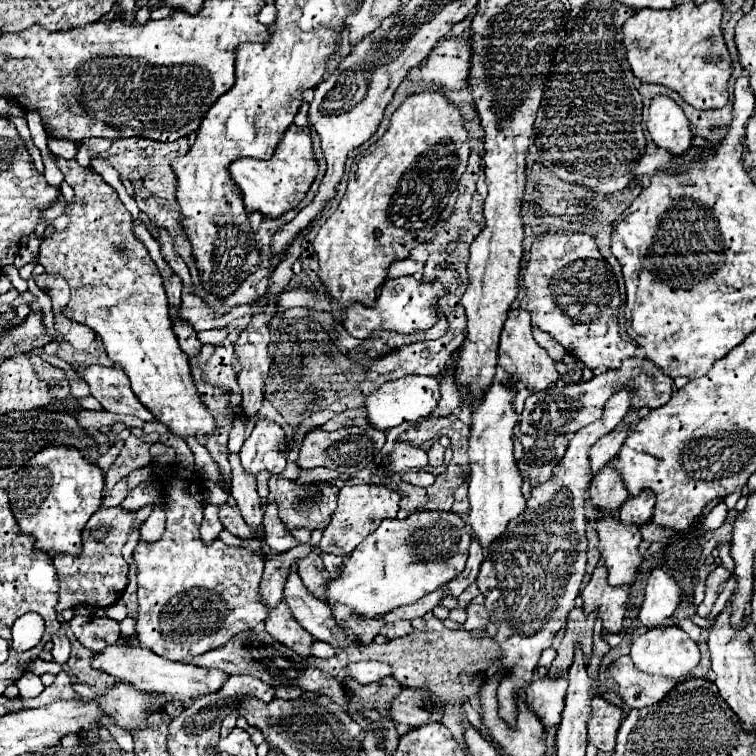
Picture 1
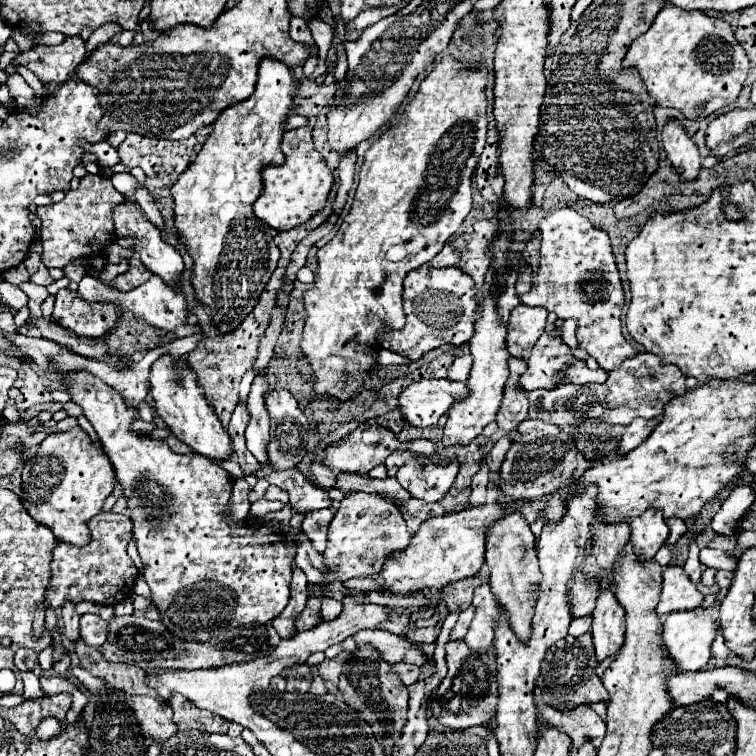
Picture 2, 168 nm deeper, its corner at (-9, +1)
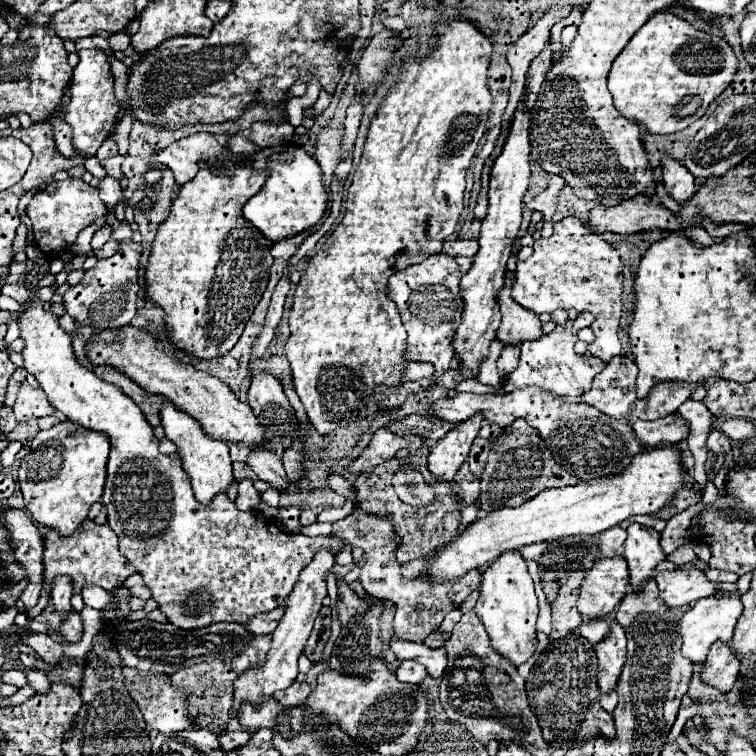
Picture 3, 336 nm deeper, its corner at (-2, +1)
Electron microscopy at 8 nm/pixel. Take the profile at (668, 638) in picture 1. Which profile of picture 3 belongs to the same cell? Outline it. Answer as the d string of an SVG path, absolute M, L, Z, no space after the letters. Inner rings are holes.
M724 595L720 599L700 599L678 621L678 633L682 637L682 655L692 663L704 663L708 649L716 639L722 639L722 641L732 639L732 631L740 615L742 615L742 603L738 595Z

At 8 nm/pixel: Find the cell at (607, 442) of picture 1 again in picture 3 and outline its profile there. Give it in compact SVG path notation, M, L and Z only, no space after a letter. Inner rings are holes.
M680 413L666 415L654 421L636 419L632 429L644 447L656 447L660 443L678 443L688 437L688 421Z

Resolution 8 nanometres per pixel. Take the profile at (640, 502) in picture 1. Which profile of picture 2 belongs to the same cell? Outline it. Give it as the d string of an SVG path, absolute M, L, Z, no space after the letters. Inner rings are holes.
M647 509L643 515L633 519L629 527L633 551L641 561L651 561L669 537L669 527L665 525L663 513L657 509Z

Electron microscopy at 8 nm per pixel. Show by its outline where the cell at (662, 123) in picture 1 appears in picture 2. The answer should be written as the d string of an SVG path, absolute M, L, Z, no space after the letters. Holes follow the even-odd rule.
M669 121L661 135L663 135L663 149L671 165L681 175L681 179L685 181L697 179L701 169L701 157L699 157L697 145L685 133L685 129L677 121Z

